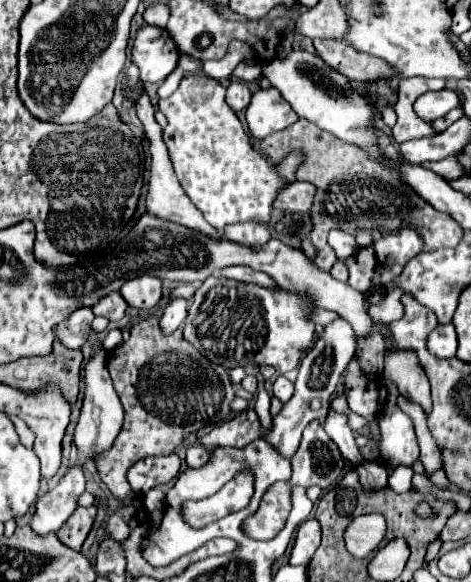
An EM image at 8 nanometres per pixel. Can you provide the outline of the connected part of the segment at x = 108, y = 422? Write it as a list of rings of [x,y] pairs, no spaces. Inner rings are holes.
[[[96,344],[94,348],[94,356],[92,360],[86,364],[86,392],[84,392],[84,404],[82,404],[82,412],[80,412],[80,420],[76,424],[76,432],[74,432],[74,442],[80,450],[80,458],[94,458],[96,454],[100,454],[102,450],[112,446],[112,440],[118,436],[120,428],[122,428],[122,404],[118,400],[118,394],[114,392],[108,368],[106,368],[106,352],[102,348],[102,344]]]

